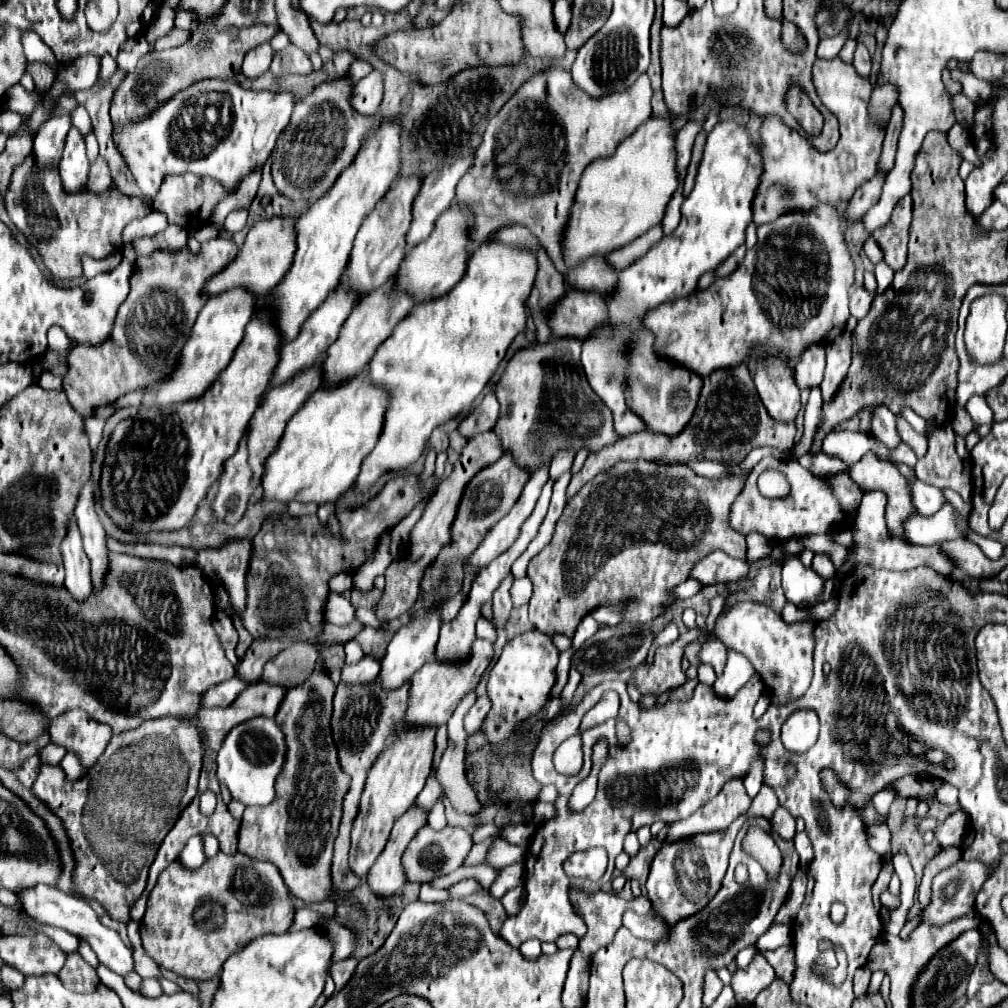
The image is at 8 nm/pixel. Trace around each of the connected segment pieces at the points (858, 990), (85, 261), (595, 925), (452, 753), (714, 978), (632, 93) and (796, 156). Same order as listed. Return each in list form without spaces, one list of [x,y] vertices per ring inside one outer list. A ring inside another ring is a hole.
[[[860,967],[856,971],[856,975],[854,975],[854,993],[856,993],[856,997],[866,995],[868,981],[870,981],[870,969],[868,967]]]
[[[112,253],[104,259],[92,259],[90,255],[82,255],[80,257],[80,265],[82,265],[82,273],[86,279],[92,279],[94,275],[98,273],[106,273],[106,271],[112,271],[116,265],[120,265],[120,259],[122,255],[120,253]]]
[[[572,891],[572,903],[582,913],[586,921],[586,935],[580,939],[578,949],[582,949],[582,955],[590,959],[600,947],[606,947],[612,943],[614,933],[622,925],[624,911],[632,909],[636,913],[652,911],[652,904],[643,895],[635,897],[632,901],[624,901],[618,895],[598,891],[594,895],[582,895],[580,891]]]
[[[470,691],[456,707],[454,715],[448,721],[448,749],[444,751],[444,757],[436,769],[436,779],[440,781],[444,795],[452,803],[452,807],[458,813],[478,813],[484,809],[484,805],[478,801],[474,789],[468,785],[464,775],[464,749],[466,749],[466,737],[462,719],[468,713],[468,709],[476,701],[476,691]]]
[[[708,971],[706,977],[704,977],[704,997],[702,997],[702,1003],[704,1007],[710,1007],[714,1003],[714,999],[720,995],[722,991],[722,981],[720,977],[714,973],[714,971]]]
[[[550,67],[526,81],[502,111],[490,119],[472,167],[456,187],[456,203],[464,205],[472,215],[470,241],[484,243],[500,227],[524,223],[546,247],[568,285],[582,291],[598,289],[602,295],[610,293],[618,279],[604,257],[592,257],[568,269],[560,255],[560,235],[584,167],[598,157],[610,157],[620,141],[650,119],[650,99],[652,87],[646,73],[628,91],[610,93],[604,99],[592,99],[580,91],[562,67]]]
[[[840,57],[830,61],[816,59],[812,77],[820,101],[840,121],[840,141],[832,151],[822,153],[812,145],[808,137],[784,125],[780,117],[768,115],[760,125],[760,155],[764,161],[764,171],[752,201],[756,225],[772,223],[786,211],[810,211],[820,203],[848,203],[856,187],[872,179],[878,171],[884,127],[880,127],[880,123],[872,123],[868,115],[868,103],[874,89],[870,79],[860,77],[854,65],[844,63]]]

